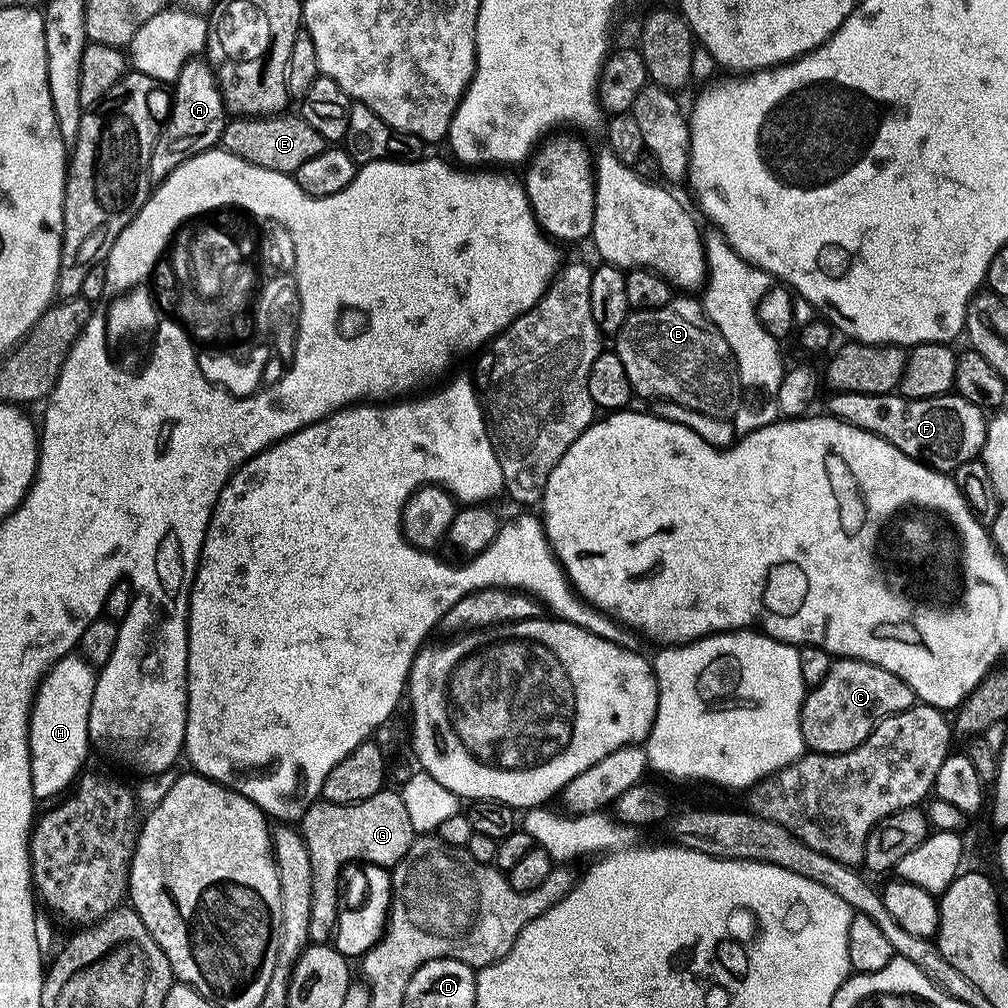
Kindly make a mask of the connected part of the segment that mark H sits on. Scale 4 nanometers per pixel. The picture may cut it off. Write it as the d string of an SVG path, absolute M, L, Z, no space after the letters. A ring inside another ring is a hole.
M73 654L54 665L39 688L32 708L32 724L28 728L37 801L55 801L63 797L85 771L84 763L88 760L88 750L90 752L91 703L94 702L97 677L91 664Z

